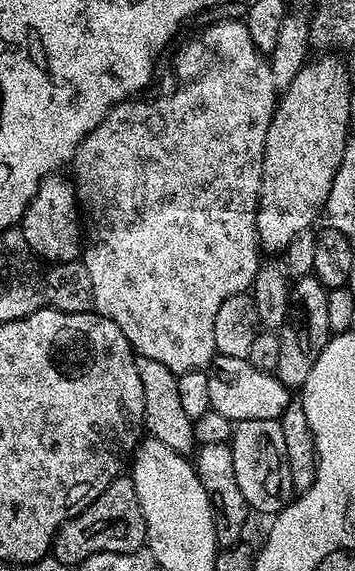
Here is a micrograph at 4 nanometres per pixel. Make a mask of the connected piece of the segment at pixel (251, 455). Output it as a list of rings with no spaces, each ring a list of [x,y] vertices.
[[[251,419],[232,426],[231,444],[235,455],[235,479],[239,479],[239,491],[247,499],[250,510],[276,515],[294,500],[295,490],[291,483],[291,467],[287,463],[287,447],[283,444],[283,427],[277,419]]]

